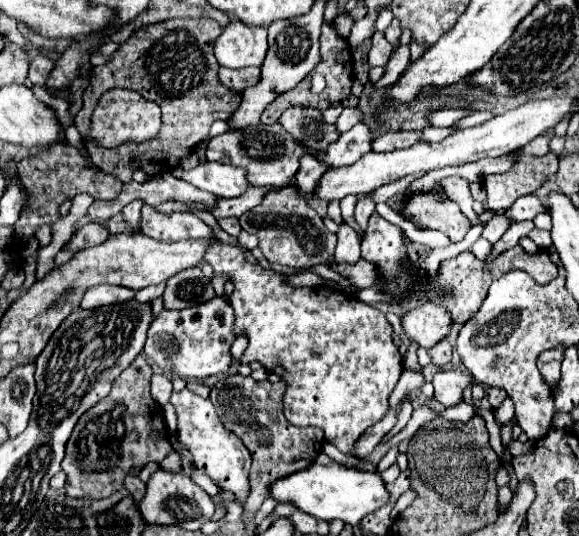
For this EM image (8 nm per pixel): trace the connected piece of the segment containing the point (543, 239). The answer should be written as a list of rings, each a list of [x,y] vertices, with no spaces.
[[[533,228],[533,230],[529,232],[529,238],[531,238],[541,250],[545,250],[545,248],[551,244],[551,236],[549,236],[547,230],[537,230],[537,228]]]

